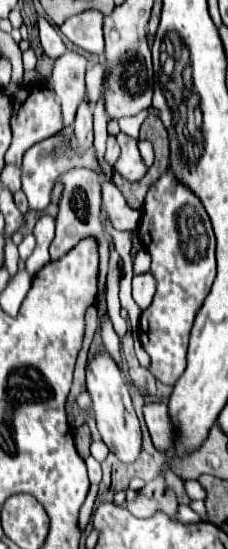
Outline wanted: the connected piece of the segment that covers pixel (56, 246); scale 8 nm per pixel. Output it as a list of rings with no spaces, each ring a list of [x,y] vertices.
[[[79,168],[79,170],[69,170],[65,174],[65,186],[63,186],[63,196],[61,196],[61,202],[59,202],[59,212],[57,212],[57,234],[55,234],[55,240],[51,242],[51,248],[49,252],[69,252],[71,248],[77,246],[79,240],[83,240],[87,236],[93,236],[98,242],[99,248],[99,276],[98,276],[98,293],[97,302],[95,306],[97,307],[98,302],[101,298],[103,290],[105,290],[106,275],[108,271],[109,263],[109,235],[105,232],[104,226],[101,223],[99,215],[101,214],[102,207],[102,195],[101,195],[101,184],[99,184],[99,176],[93,172],[93,170],[87,170],[87,168]]]

